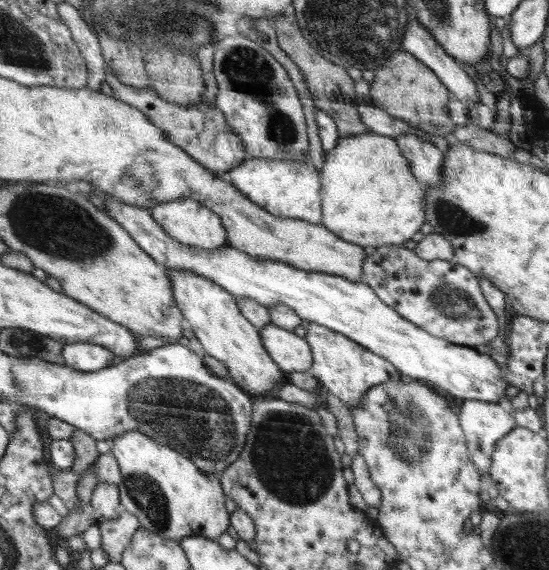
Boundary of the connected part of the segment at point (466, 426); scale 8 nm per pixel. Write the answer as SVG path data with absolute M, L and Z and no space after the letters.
M481 400L461 402L461 429L465 433L467 450L477 472L489 474L493 451L505 435L516 427L515 417L505 405Z

